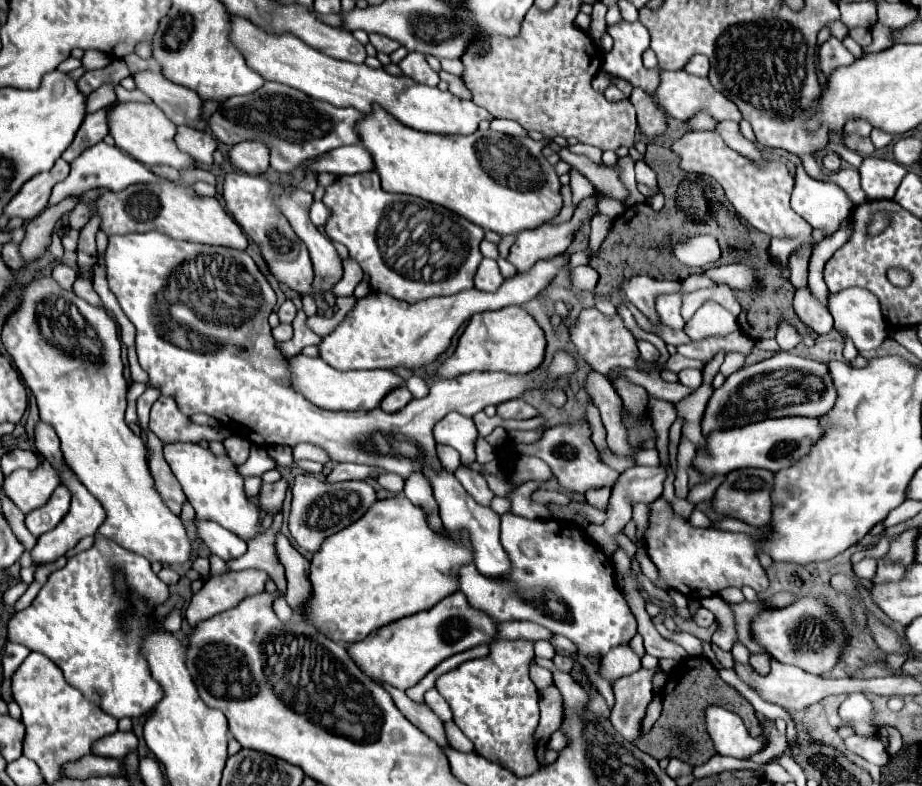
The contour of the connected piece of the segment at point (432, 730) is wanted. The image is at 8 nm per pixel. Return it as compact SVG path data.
M382 683L382 687L392 695L394 705L400 709L400 713L414 725L418 727L422 733L426 733L430 739L434 739L438 745L448 745L446 735L444 735L444 725L442 721L424 705L424 703L416 703L410 701L410 697L406 697L406 693L402 689L394 689L388 683Z

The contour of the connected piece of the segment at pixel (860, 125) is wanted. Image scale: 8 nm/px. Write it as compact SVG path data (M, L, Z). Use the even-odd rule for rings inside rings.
M846 121L844 133L858 133L858 135L870 135L872 125L868 121Z

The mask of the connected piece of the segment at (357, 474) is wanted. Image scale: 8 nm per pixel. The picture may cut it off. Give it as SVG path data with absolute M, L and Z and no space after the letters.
M340 463L334 467L334 471L328 475L328 483L338 481L352 481L352 479L368 479L374 473L384 473L384 469L374 469L370 465L354 465L354 463Z

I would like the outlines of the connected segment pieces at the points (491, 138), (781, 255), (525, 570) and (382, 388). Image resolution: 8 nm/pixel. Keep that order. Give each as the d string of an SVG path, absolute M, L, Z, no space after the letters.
M374 109L374 113L366 115L358 125L358 133L362 145L374 155L374 169L382 179L384 191L406 193L442 205L486 231L494 231L498 235L518 235L524 229L536 229L552 221L562 209L562 183L554 171L554 165L550 165L542 155L542 149L548 143L546 139L534 141L530 137L510 137L480 129L470 135L422 133L394 121L394 117L390 117L384 109Z
M698 131L698 133L686 133L684 137L676 139L672 143L672 151L680 155L680 167L684 171L692 171L698 175L710 175L714 177L728 201L734 205L738 215L742 215L750 225L754 225L758 231L770 235L770 255L778 259L782 267L788 267L788 255L802 243L814 245L810 233L812 227L808 221L798 217L798 213L790 207L790 193L794 187L794 177L788 173L786 165L782 163L766 163L762 169L754 163L746 161L746 157L738 155L726 143L716 131Z
M502 515L500 541L512 561L512 573L504 579L488 579L474 565L460 569L460 591L466 593L472 607L486 611L496 621L534 621L552 633L564 635L578 647L578 655L604 657L610 649L628 645L636 635L636 617L628 609L614 579L614 565L608 561L604 551L586 537L582 527L568 521L532 521L520 515Z
M296 355L290 359L292 385L298 389L308 401L330 411L358 411L358 409L376 409L380 401L392 391L404 385L404 379L390 369L374 369L374 371L338 371L330 367L320 357Z

